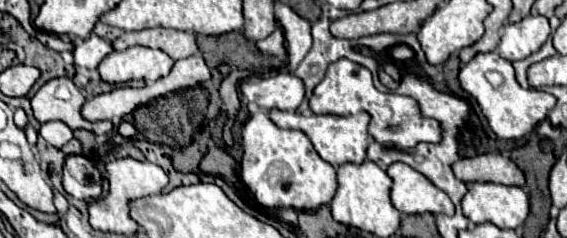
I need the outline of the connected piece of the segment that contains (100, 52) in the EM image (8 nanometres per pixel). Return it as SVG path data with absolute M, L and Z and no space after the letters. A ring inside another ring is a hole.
M91 34L87 40L79 40L75 44L73 56L75 56L75 64L79 68L87 68L87 70L95 70L99 66L99 62L111 54L113 48L109 42L105 42L101 36Z

